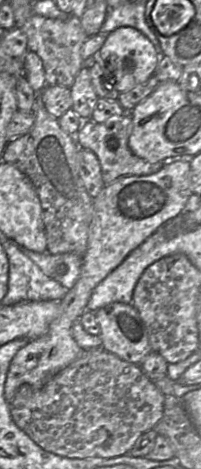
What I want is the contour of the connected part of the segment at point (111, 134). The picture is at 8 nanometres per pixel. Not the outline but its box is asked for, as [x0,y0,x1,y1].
[75,112,166,186]

